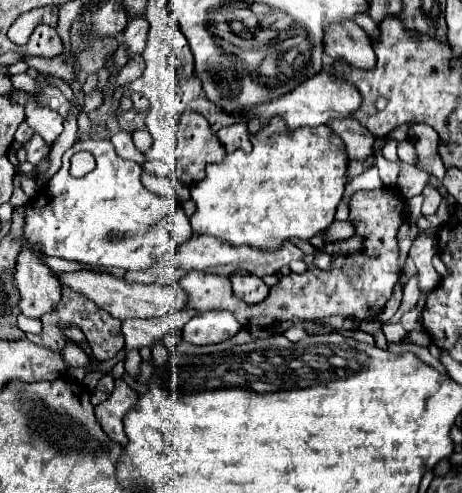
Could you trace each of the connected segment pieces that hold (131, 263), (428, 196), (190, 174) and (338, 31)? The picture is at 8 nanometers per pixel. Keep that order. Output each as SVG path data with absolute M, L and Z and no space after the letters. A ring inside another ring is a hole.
M78 140L72 148L68 148L62 156L62 166L60 170L50 178L50 182L26 204L26 214L24 214L24 238L28 244L32 246L40 246L40 250L46 254L46 256L58 256L58 258L64 258L64 260L76 260L76 262L86 262L86 264L92 264L92 266L112 266L112 268L122 268L122 270L142 270L142 268L148 268L152 262L156 262L158 258L174 252L182 242L186 242L190 236L192 236L192 230L190 230L190 222L188 222L188 216L184 218L184 210L178 208L174 204L174 200L166 198L166 196L158 196L154 192L150 192L144 184L142 184L142 168L138 162L132 162L132 160L124 160L120 158L116 152L114 152L114 146L110 140ZM80 150L88 150L94 154L96 158L96 168L86 174L84 178L74 178L70 176L70 158L80 152Z
M424 188L422 190L422 196L424 196L424 204L422 204L422 216L430 216L430 214L436 214L440 202L442 202L442 196L436 188Z
M186 110L178 120L178 156L170 164L172 176L186 186L194 186L204 178L206 164L220 164L226 150L212 132L208 120Z
M344 18L340 22L328 24L324 28L322 44L324 44L324 52L330 58L344 58L352 66L364 70L374 68L376 56L370 46L370 38L352 18Z

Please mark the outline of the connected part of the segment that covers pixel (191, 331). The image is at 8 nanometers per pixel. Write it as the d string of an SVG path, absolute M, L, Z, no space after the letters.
M208 310L194 316L184 328L184 342L206 346L232 338L242 326L228 310Z

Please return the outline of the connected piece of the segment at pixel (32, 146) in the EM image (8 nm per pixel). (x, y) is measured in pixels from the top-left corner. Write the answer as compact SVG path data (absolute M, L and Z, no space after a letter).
M34 134L34 136L24 144L24 148L26 148L26 158L28 158L28 162L32 162L32 164L38 164L38 162L48 154L48 144L46 144L38 134Z

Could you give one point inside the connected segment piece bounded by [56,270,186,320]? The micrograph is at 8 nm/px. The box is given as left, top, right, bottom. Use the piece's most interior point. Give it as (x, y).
(120, 299)

